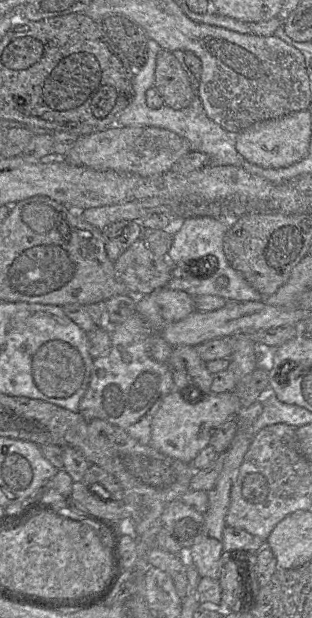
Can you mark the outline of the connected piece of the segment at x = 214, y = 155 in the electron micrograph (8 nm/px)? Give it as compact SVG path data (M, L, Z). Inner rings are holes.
M149 38L147 43L147 60L145 64L135 72L134 98L120 113L116 125L148 126L170 130L188 142L190 151L199 151L208 155L210 159L208 166L243 166L243 163L247 161L244 160L243 156L236 149L236 135L230 134L207 116L203 104L197 95L198 80L191 71L187 71L187 75L196 90L196 96L188 107L182 110L174 110L166 105L157 109L151 109L147 106L146 92L154 86L156 58L160 50L162 50L160 45Z

